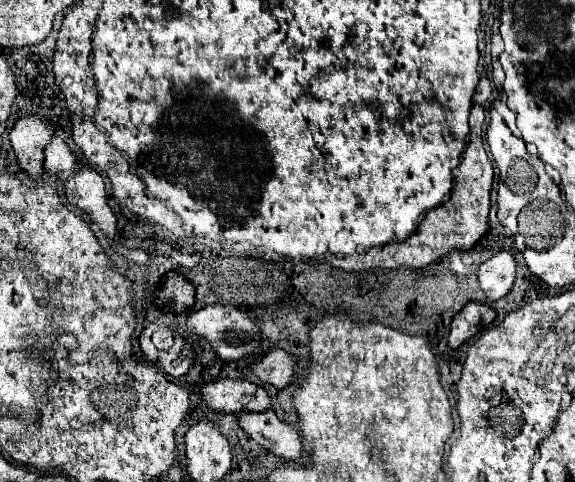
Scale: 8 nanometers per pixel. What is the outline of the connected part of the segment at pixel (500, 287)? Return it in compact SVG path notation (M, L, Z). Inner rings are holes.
M499 250L479 268L479 284L491 302L503 298L511 290L513 282L515 282L515 258L505 250Z

